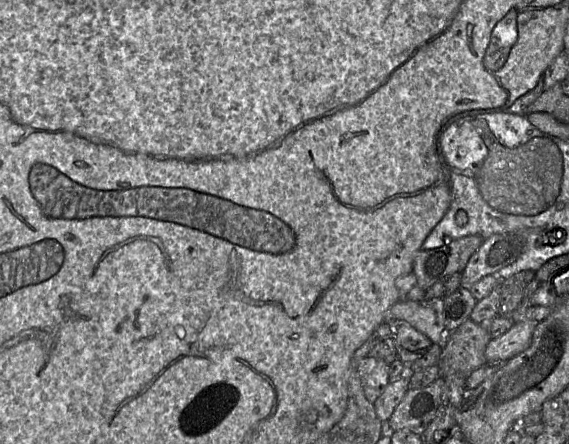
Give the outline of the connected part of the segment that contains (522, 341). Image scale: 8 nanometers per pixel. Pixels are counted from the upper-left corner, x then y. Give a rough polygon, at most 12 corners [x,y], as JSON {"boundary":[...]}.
{"boundary":[[536,320],[514,323],[492,338],[487,363],[503,362],[531,344]]}

